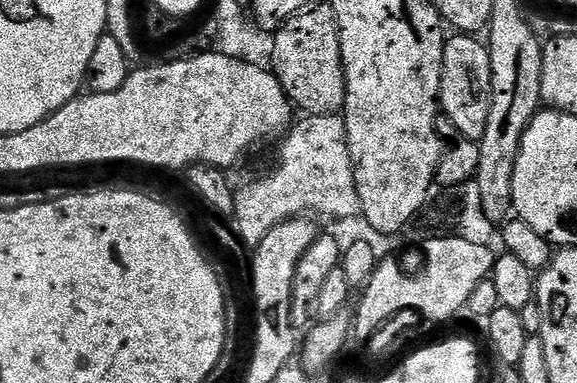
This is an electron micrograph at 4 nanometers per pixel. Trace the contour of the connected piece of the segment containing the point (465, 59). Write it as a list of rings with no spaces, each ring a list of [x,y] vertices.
[[[452,33],[445,38],[444,52],[442,53],[442,77],[440,78],[439,110],[443,118],[452,123],[452,130],[461,139],[479,141],[486,133],[486,121],[490,121],[492,108],[492,70],[490,69],[490,53],[483,42],[480,43],[475,34]]]

